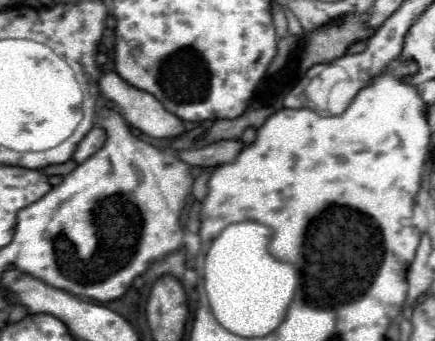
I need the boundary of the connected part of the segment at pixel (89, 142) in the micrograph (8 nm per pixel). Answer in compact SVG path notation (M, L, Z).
M95 126L95 128L81 140L81 144L77 146L77 150L75 150L75 154L73 154L73 160L75 160L77 164L85 162L89 156L93 156L93 154L103 146L103 142L105 142L105 132L103 132L99 126Z

